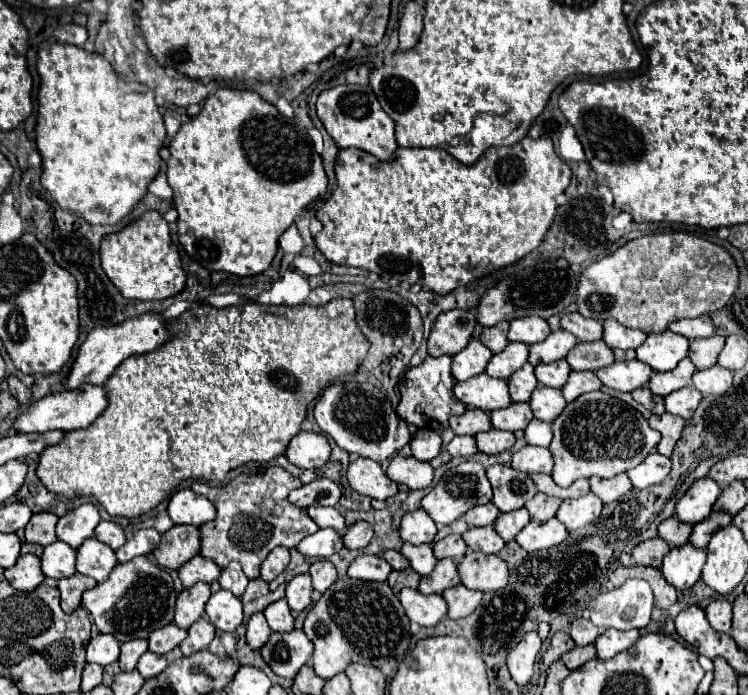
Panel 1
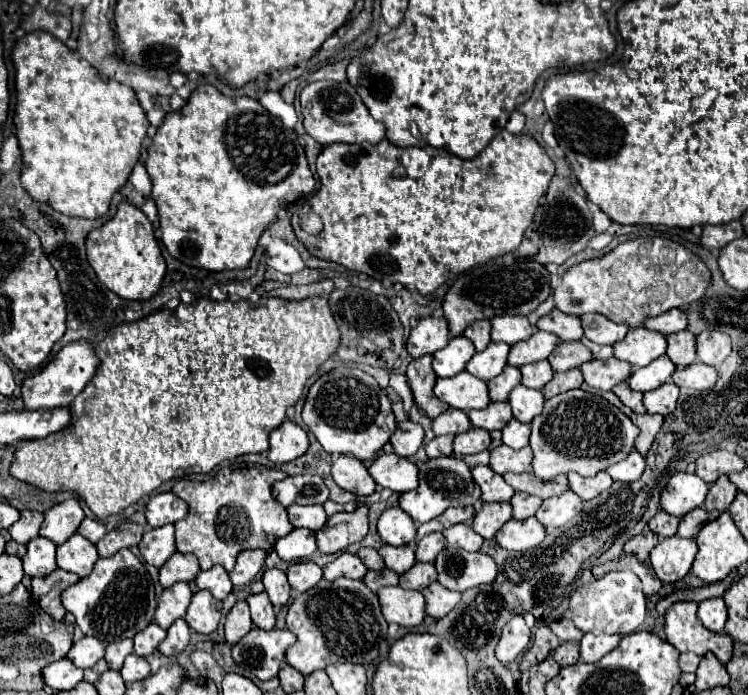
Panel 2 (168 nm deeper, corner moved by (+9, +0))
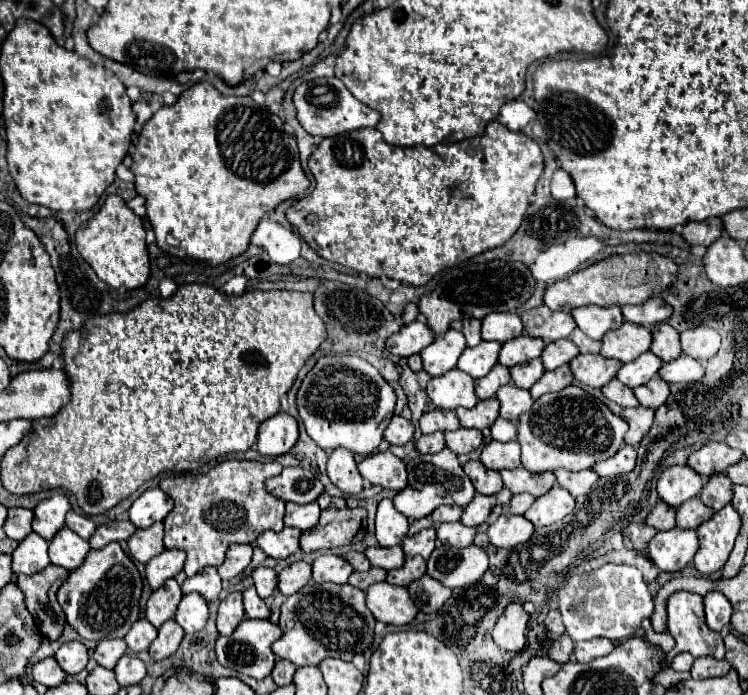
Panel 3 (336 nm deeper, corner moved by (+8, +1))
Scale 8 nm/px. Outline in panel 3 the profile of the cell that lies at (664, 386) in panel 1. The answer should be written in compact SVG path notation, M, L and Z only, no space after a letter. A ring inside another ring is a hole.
M648 351L648 353L644 353L644 357L640 357L632 363L624 363L620 369L620 375L616 375L616 377L626 387L636 389L640 385L646 385L652 377L656 377L660 371L660 365L664 365L662 359L656 357L652 351Z

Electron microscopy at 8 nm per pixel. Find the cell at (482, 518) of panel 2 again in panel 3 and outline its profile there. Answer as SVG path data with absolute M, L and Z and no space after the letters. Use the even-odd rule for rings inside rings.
M502 489L500 493L496 493L496 495L480 495L480 493L476 493L476 497L472 499L472 503L468 503L468 507L464 509L464 515L462 515L462 523L464 525L468 525L468 527L478 527L478 525L482 525L482 523L486 523L488 521L488 517L490 517L490 513L492 513L492 509L496 507L496 505L504 505L504 503L508 503L512 499L512 493L510 493L510 489Z

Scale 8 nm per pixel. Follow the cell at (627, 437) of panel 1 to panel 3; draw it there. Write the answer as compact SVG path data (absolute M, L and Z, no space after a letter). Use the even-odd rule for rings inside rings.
M570 385L558 393L548 393L534 401L532 411L524 413L518 423L518 443L522 445L522 465L530 473L542 471L584 471L598 461L614 457L624 445L628 423L614 415L600 399L582 387Z

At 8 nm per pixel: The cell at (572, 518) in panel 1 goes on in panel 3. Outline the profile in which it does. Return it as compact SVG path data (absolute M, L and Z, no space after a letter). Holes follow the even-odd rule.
M554 485L544 497L538 497L532 505L532 509L528 509L528 513L524 513L524 517L528 521L532 521L536 527L542 525L552 525L560 519L564 519L566 515L570 515L576 507L574 497L562 489L560 485Z

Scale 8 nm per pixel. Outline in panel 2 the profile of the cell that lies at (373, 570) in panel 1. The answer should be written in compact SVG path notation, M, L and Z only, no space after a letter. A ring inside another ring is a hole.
M343 552L339 558L323 566L323 578L325 580L335 580L335 578L351 578L351 580L361 580L367 574L367 568L363 562L349 552Z

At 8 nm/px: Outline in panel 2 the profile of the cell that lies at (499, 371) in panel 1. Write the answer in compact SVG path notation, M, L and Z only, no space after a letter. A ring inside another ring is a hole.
M491 342L483 352L477 352L465 366L465 370L481 380L491 380L497 374L501 374L501 370L507 364L507 354L509 354L509 346L503 342Z

